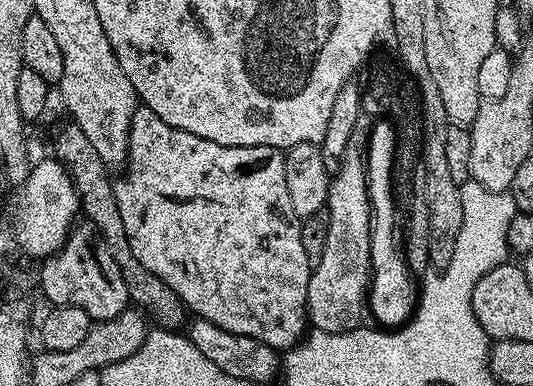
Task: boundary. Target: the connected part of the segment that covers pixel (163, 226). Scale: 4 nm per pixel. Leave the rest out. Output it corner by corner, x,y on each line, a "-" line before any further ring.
141,106
131,118
129,154
125,170
125,176
113,180
113,193
119,206
119,214
123,218
123,230
127,230
127,242
131,246
131,254
135,254
135,258
139,258
139,262
143,262
143,266
147,266
147,270
155,274
155,278
163,278
163,282
167,282
167,286
175,290
175,294
185,303
186,309
194,317
215,322
215,326
223,326
223,330
231,334
243,334
247,338
255,338
278,350
288,350
302,343
307,332
307,290
311,265
307,258
307,250
303,250
301,220
295,214
291,198
287,194
285,158
282,149
271,146
219,146
219,142
199,138
187,130
179,130
163,122
150,108

